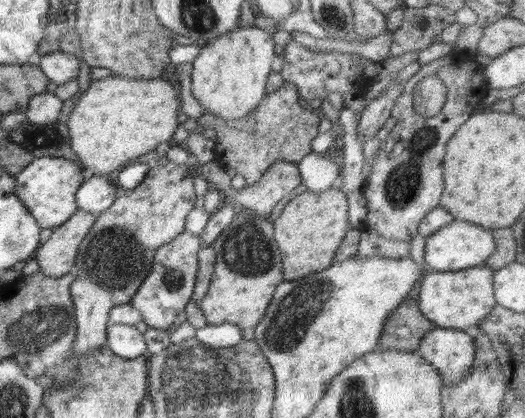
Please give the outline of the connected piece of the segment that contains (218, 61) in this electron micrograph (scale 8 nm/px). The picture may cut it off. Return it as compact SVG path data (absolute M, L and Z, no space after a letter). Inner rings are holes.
M242 25L228 31L227 34L208 42L200 48L198 57L192 62L191 91L199 101L200 107L205 107L210 113L224 120L233 120L250 113L266 95L265 85L268 76L273 73L272 60L275 57L273 31L262 30L258 26Z

